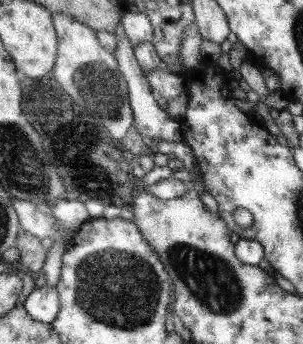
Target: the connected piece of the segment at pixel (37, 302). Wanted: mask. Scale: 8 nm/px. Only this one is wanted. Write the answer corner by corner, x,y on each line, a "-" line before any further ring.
52,285
38,288
28,299
27,309
36,321
53,324
62,310
60,290

